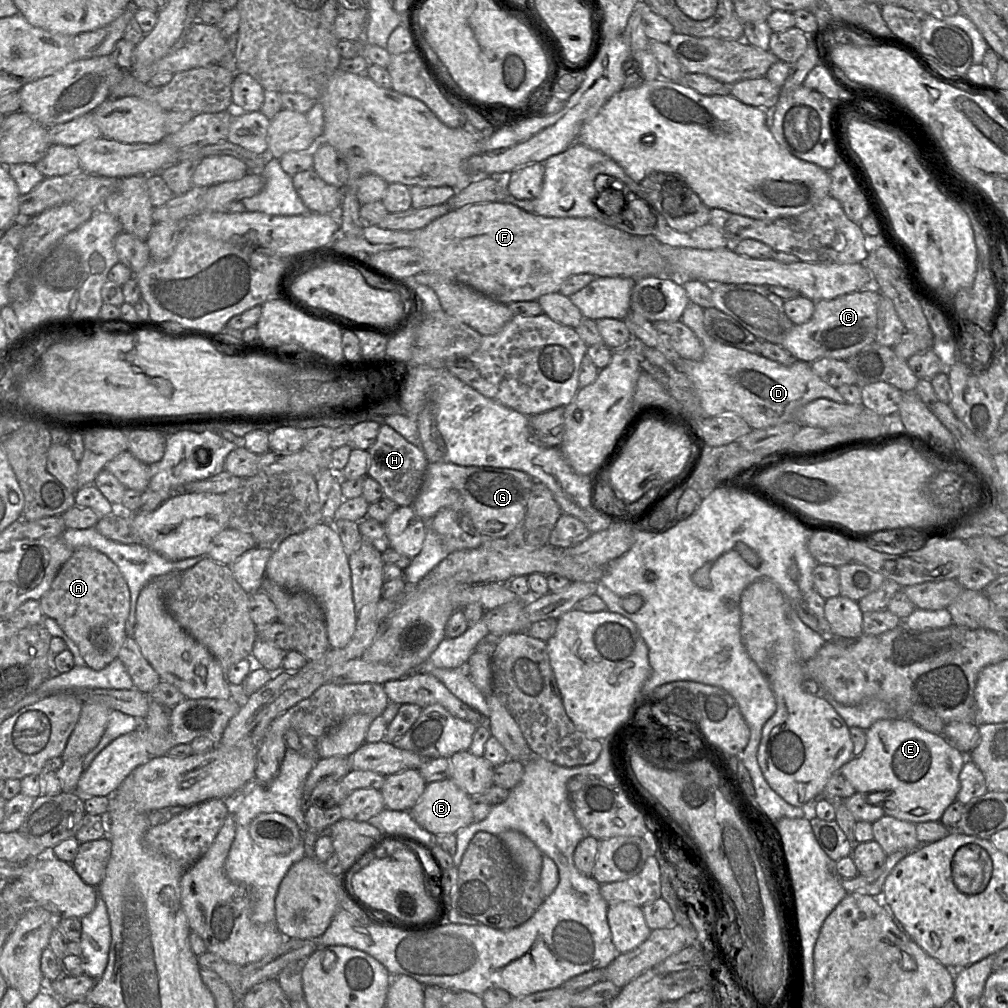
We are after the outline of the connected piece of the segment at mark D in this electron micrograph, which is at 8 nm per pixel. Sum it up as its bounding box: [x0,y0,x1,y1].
[672,301,846,429]

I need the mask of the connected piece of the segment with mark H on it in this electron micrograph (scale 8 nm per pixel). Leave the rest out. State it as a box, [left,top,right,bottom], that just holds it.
[367,424,428,507]

